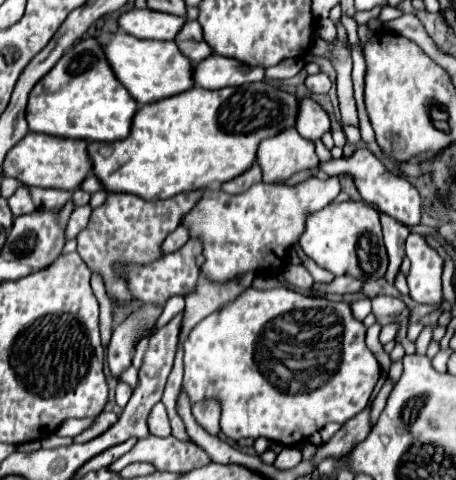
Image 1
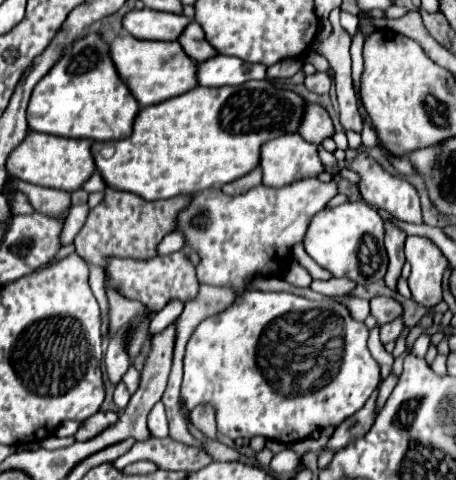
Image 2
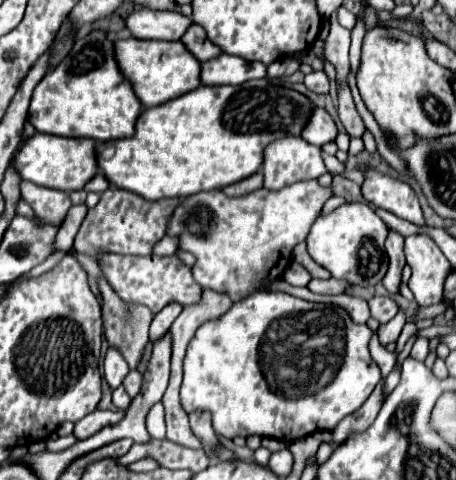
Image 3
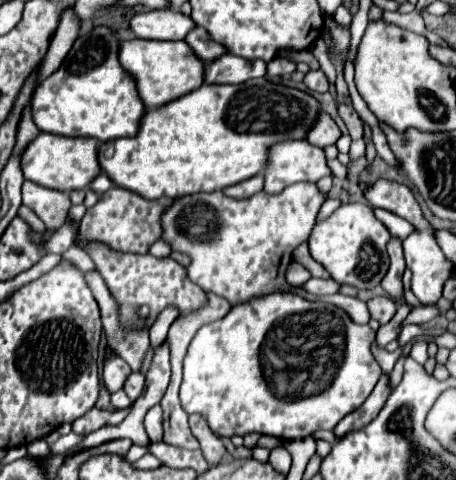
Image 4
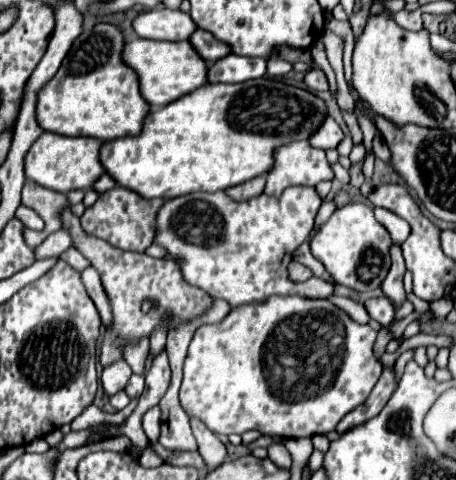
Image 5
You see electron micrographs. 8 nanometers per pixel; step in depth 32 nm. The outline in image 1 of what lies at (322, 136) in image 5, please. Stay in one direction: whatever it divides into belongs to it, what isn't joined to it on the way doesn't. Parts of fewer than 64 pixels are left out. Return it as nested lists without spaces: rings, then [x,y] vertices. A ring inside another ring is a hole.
[[[300,98],[300,116],[296,116],[296,130],[312,142],[322,138],[322,134],[330,130],[326,110],[312,98]]]

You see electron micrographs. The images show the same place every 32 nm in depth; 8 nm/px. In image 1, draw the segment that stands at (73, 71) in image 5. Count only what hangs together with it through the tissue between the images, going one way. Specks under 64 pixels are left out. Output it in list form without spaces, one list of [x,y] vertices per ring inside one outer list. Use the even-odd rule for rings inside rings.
[[[88,36],[68,48],[46,78],[38,80],[38,84],[32,88],[26,106],[26,120],[32,132],[112,142],[128,136],[136,108],[138,104],[128,90],[120,86],[112,68],[108,66],[100,44]]]

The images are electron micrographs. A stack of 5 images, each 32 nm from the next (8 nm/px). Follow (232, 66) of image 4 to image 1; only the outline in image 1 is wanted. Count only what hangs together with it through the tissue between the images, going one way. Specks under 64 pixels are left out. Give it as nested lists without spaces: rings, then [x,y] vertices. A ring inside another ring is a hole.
[[[210,54],[200,64],[194,64],[194,80],[200,88],[226,88],[264,80],[264,68],[248,68],[238,60]]]

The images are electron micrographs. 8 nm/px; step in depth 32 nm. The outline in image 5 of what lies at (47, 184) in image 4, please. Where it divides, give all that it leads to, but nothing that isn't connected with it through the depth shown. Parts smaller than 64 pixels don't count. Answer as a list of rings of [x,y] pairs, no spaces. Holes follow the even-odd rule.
[[[42,132],[40,138],[32,144],[28,154],[24,156],[24,174],[28,180],[56,190],[56,192],[70,192],[70,190],[88,190],[96,182],[96,178],[104,172],[98,152],[100,152],[98,138],[70,138],[62,134]]]

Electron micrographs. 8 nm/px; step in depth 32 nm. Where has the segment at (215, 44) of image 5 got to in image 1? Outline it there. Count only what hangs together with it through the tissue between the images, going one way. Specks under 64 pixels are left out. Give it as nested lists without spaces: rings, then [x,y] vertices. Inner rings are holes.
[[[186,20],[186,24],[176,34],[174,42],[176,42],[176,46],[180,46],[180,52],[184,56],[188,56],[188,60],[192,60],[192,62],[200,62],[212,54],[212,50],[208,48],[208,44],[202,38],[202,30],[196,20]]]

